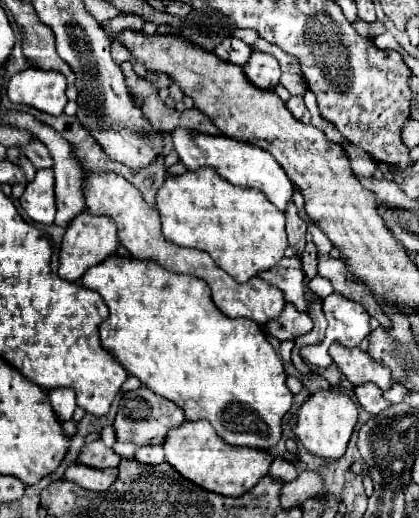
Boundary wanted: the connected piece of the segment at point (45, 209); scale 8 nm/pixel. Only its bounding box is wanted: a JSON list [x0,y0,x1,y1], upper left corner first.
[20,170,54,224]

